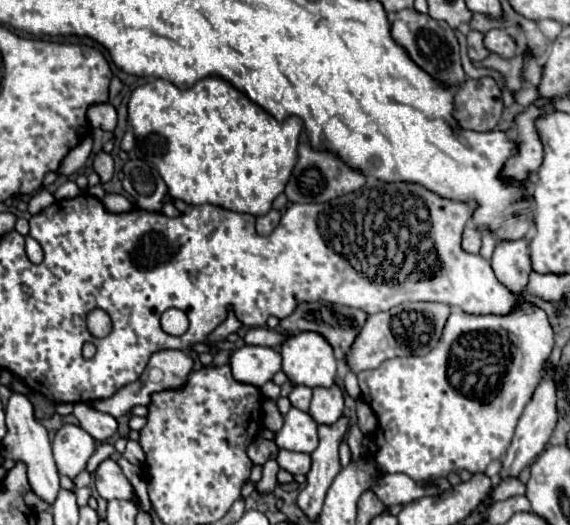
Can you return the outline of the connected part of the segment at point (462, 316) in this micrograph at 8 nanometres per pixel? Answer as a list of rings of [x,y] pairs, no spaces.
[[[522,237],[522,239],[516,239],[516,241],[508,241],[508,239],[498,239],[496,241],[496,249],[494,249],[494,255],[492,255],[492,269],[498,277],[498,281],[512,293],[512,295],[518,295],[518,303],[516,307],[506,313],[506,315],[470,315],[470,313],[464,313],[460,309],[452,309],[450,313],[450,319],[444,327],[444,333],[442,333],[442,339],[438,341],[438,347],[434,351],[430,351],[428,355],[424,357],[402,357],[402,359],[390,359],[386,363],[382,363],[382,367],[378,369],[370,369],[370,371],[360,371],[358,373],[358,381],[360,381],[360,391],[362,391],[362,397],[364,401],[372,407],[372,411],[376,413],[378,417],[378,433],[376,433],[376,445],[378,445],[378,453],[376,453],[376,463],[380,467],[382,473],[406,473],[410,475],[418,485],[424,485],[428,479],[432,477],[446,477],[446,473],[450,471],[460,471],[460,469],[466,469],[470,473],[480,473],[480,471],[486,471],[488,463],[492,459],[498,459],[506,453],[506,449],[510,447],[510,441],[514,437],[514,429],[516,429],[516,423],[520,419],[520,413],[524,409],[524,405],[530,401],[530,395],[534,391],[534,387],[540,383],[542,379],[542,365],[544,361],[550,357],[550,351],[552,351],[552,345],[554,345],[554,333],[552,333],[552,327],[550,327],[550,321],[546,317],[546,311],[536,307],[534,303],[528,303],[524,301],[524,293],[526,293],[526,287],[528,287],[528,277],[530,277],[530,271],[532,271],[532,261],[530,261],[530,239]]]

